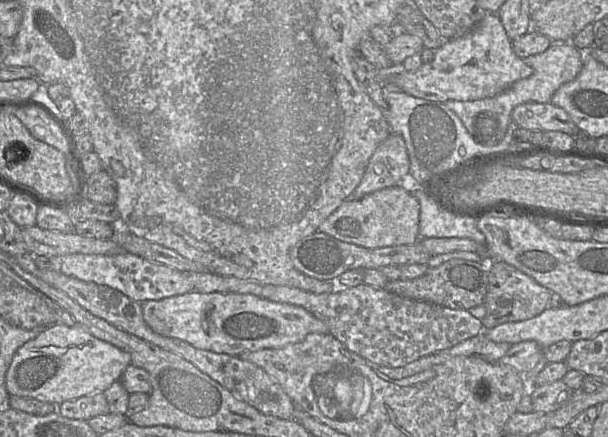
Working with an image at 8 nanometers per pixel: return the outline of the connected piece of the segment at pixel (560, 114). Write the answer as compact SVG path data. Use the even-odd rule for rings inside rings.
M551 102L518 105L513 109L511 117L520 128L526 130L561 131L574 137L580 132L569 114Z

